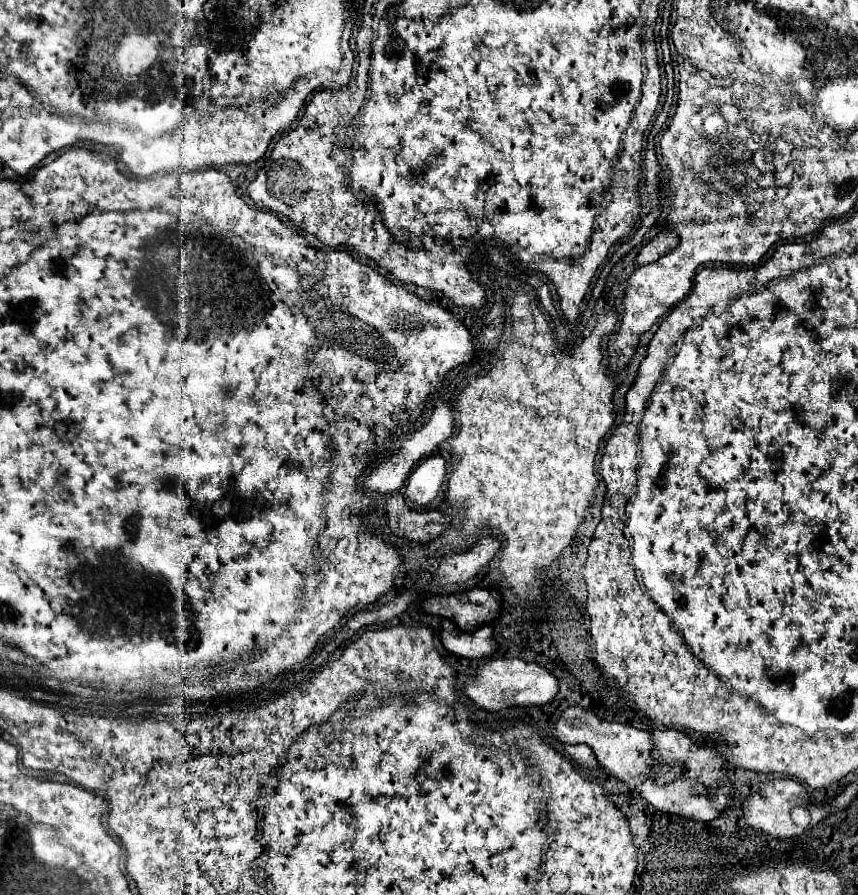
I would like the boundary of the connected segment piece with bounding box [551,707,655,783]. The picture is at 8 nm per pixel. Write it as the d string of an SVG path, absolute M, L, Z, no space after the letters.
M569 707L565 709L559 719L553 723L551 727L551 735L555 739L559 739L561 743L569 743L569 745L579 745L585 743L593 749L593 753L597 755L599 765L613 777L617 777L623 783L631 783L635 781L635 777L639 777L639 773L647 773L645 769L655 769L655 765L651 765L651 733L649 731L641 731L635 729L631 725L623 725L623 723L611 723L611 721L603 721L599 719L595 713L583 709L583 707Z

